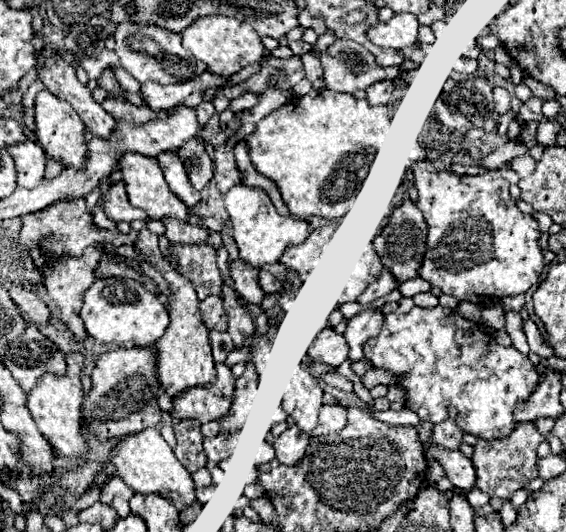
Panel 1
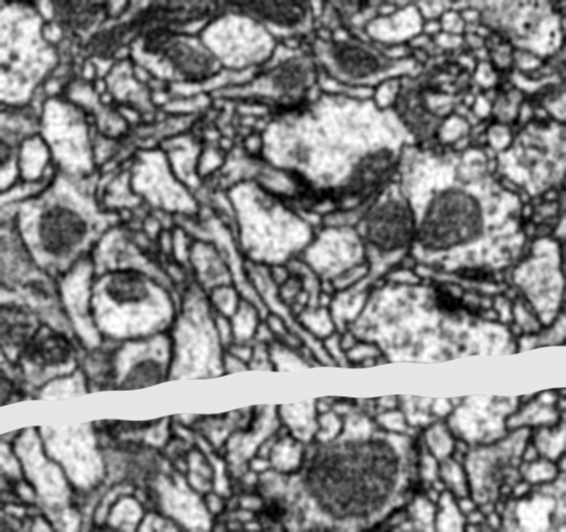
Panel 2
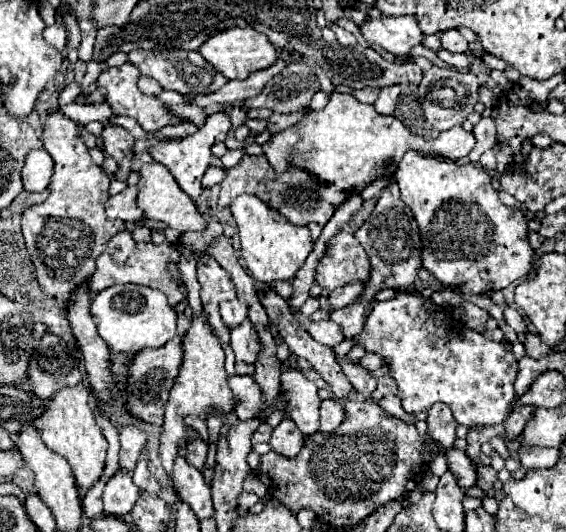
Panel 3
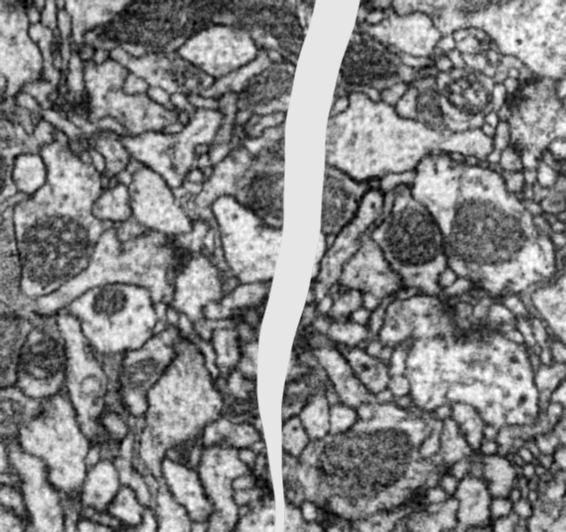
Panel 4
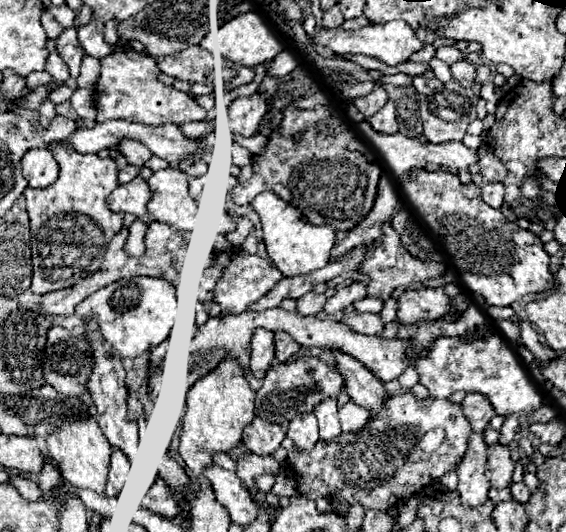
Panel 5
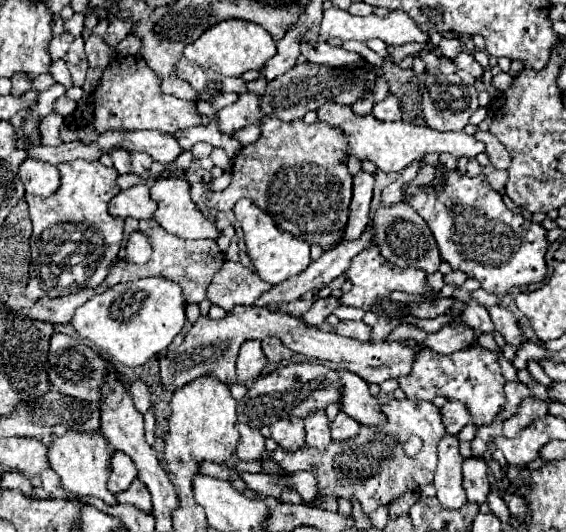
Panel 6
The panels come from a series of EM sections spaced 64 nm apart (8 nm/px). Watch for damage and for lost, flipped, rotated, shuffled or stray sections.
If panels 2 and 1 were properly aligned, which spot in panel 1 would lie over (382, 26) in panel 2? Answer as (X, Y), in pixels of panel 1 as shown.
(375, 28)

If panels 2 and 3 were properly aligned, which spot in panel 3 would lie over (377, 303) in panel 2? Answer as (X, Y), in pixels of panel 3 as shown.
(379, 316)

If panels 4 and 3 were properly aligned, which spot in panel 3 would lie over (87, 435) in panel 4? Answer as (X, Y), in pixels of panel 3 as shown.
(107, 436)

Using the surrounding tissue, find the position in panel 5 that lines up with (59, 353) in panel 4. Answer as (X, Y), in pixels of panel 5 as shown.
(78, 349)

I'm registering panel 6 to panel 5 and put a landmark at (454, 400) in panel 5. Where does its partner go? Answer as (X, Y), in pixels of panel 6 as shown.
(429, 408)

